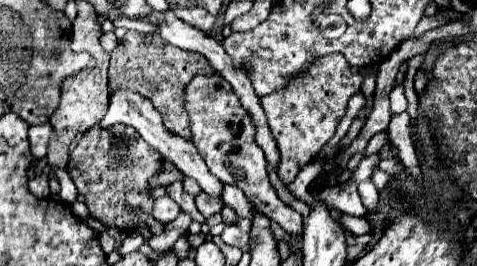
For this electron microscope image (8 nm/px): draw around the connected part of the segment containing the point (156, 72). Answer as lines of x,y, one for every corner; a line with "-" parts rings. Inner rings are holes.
127,32
121,40
121,46
111,52
111,66
109,66
109,90
117,90
119,86
125,86
137,94
143,94
153,102
157,110
161,110
161,116
165,120
165,128
169,132
175,132
183,138
191,138
189,130
189,118
183,108
183,88
191,82
197,74
213,74
215,70
201,58
201,54
193,54
189,50
181,50
177,46
169,46
167,42
161,42
159,34
141,34
141,32

